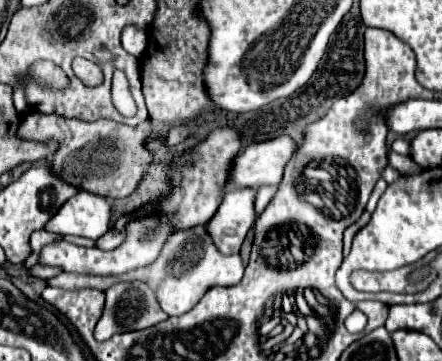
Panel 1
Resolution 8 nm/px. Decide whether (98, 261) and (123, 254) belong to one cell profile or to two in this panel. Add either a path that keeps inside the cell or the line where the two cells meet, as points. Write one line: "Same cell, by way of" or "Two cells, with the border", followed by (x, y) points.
Same cell, by way of (117, 267)

